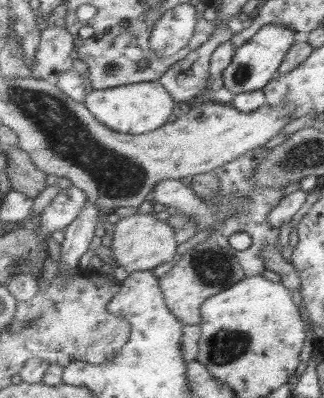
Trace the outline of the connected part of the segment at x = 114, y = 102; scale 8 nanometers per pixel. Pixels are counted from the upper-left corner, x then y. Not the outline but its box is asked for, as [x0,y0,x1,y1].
[88,80,177,134]

